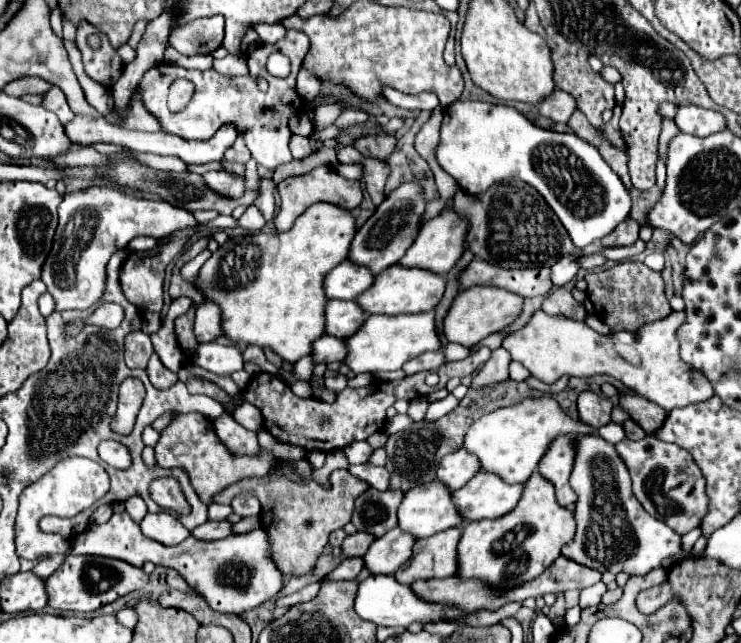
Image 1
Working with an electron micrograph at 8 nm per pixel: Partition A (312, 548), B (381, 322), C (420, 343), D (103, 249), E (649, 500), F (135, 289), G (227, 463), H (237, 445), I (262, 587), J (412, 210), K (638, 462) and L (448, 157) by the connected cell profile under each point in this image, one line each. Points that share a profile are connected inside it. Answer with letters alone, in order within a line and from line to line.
A
B C
D
E K
F
G
H
I
J
L

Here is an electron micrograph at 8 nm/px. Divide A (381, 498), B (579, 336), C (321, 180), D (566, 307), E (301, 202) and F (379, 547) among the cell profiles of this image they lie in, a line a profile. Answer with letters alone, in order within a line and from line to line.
A
B
C E
D
F

